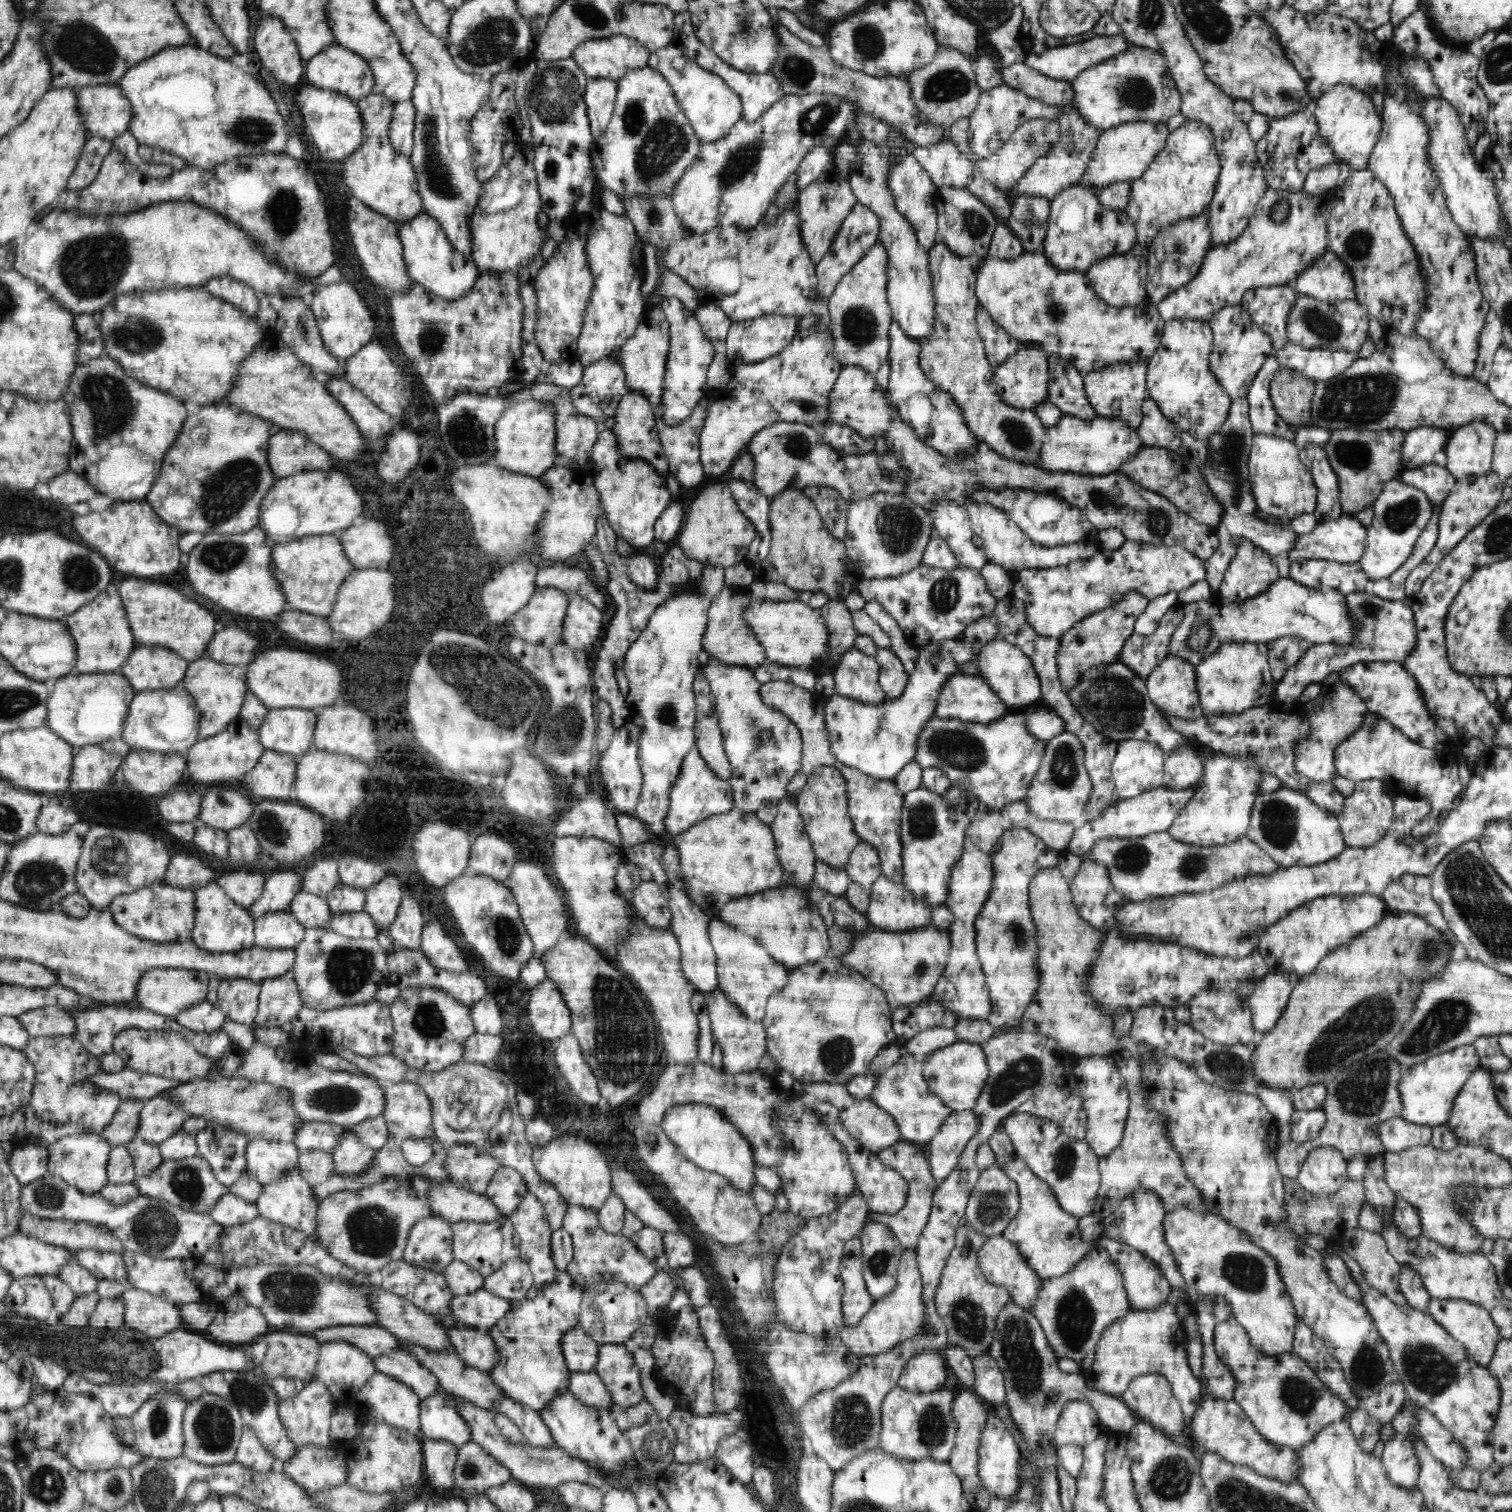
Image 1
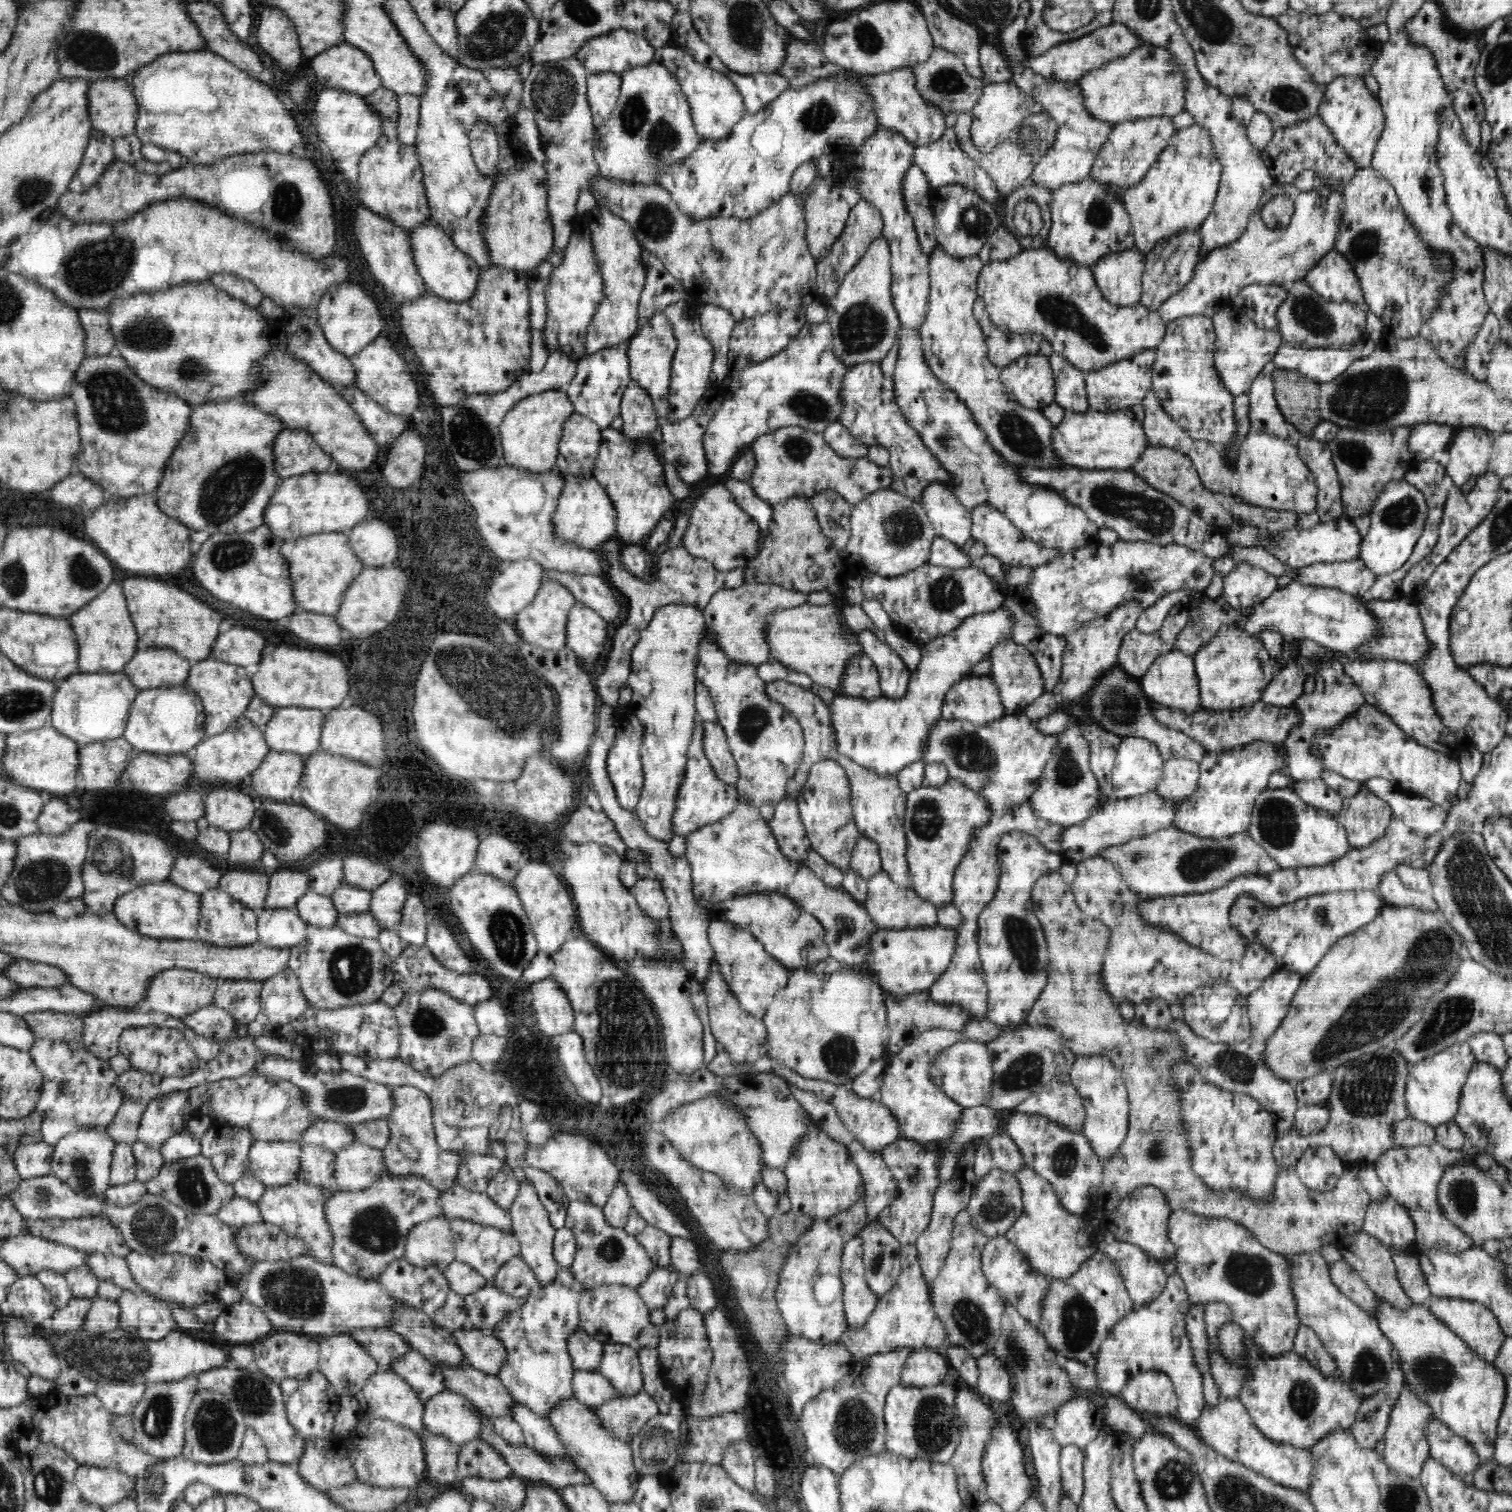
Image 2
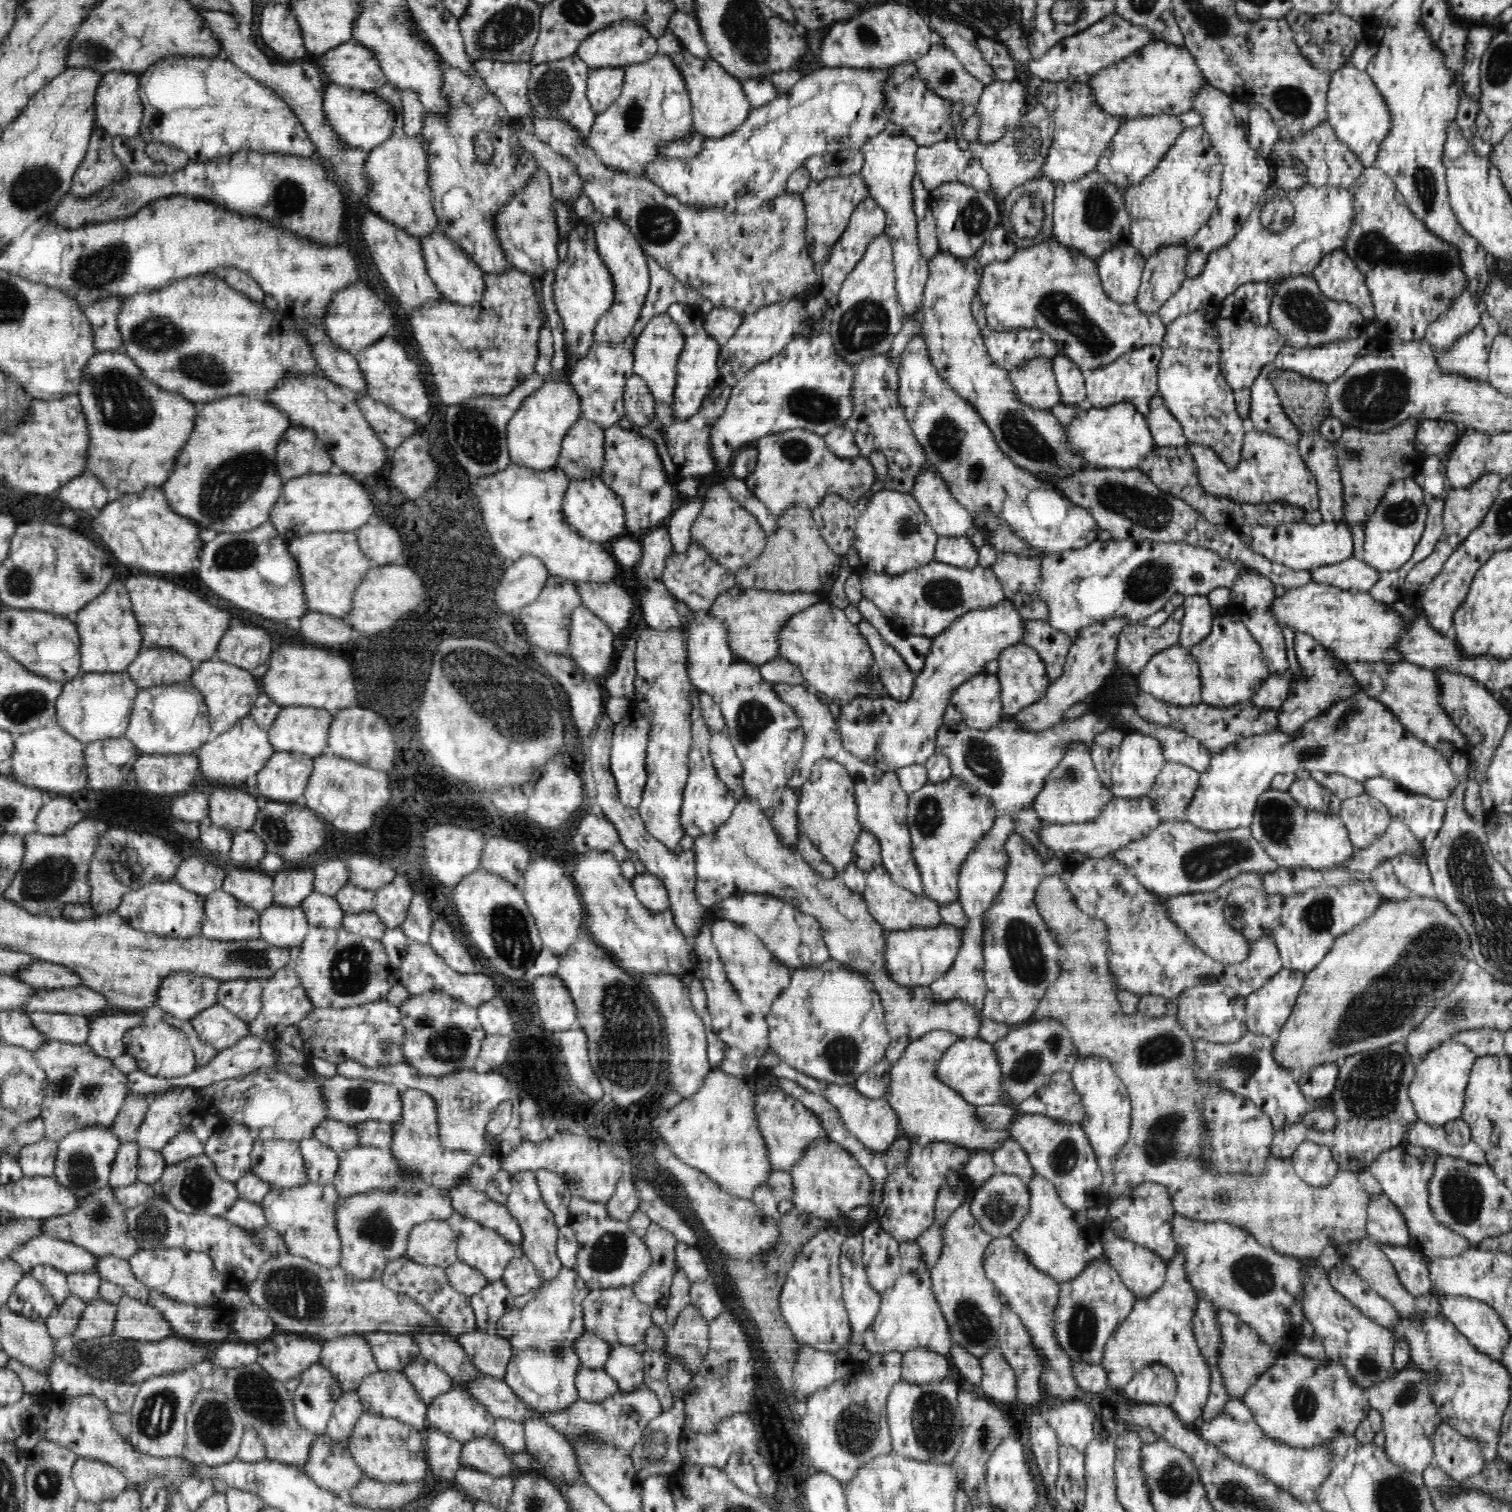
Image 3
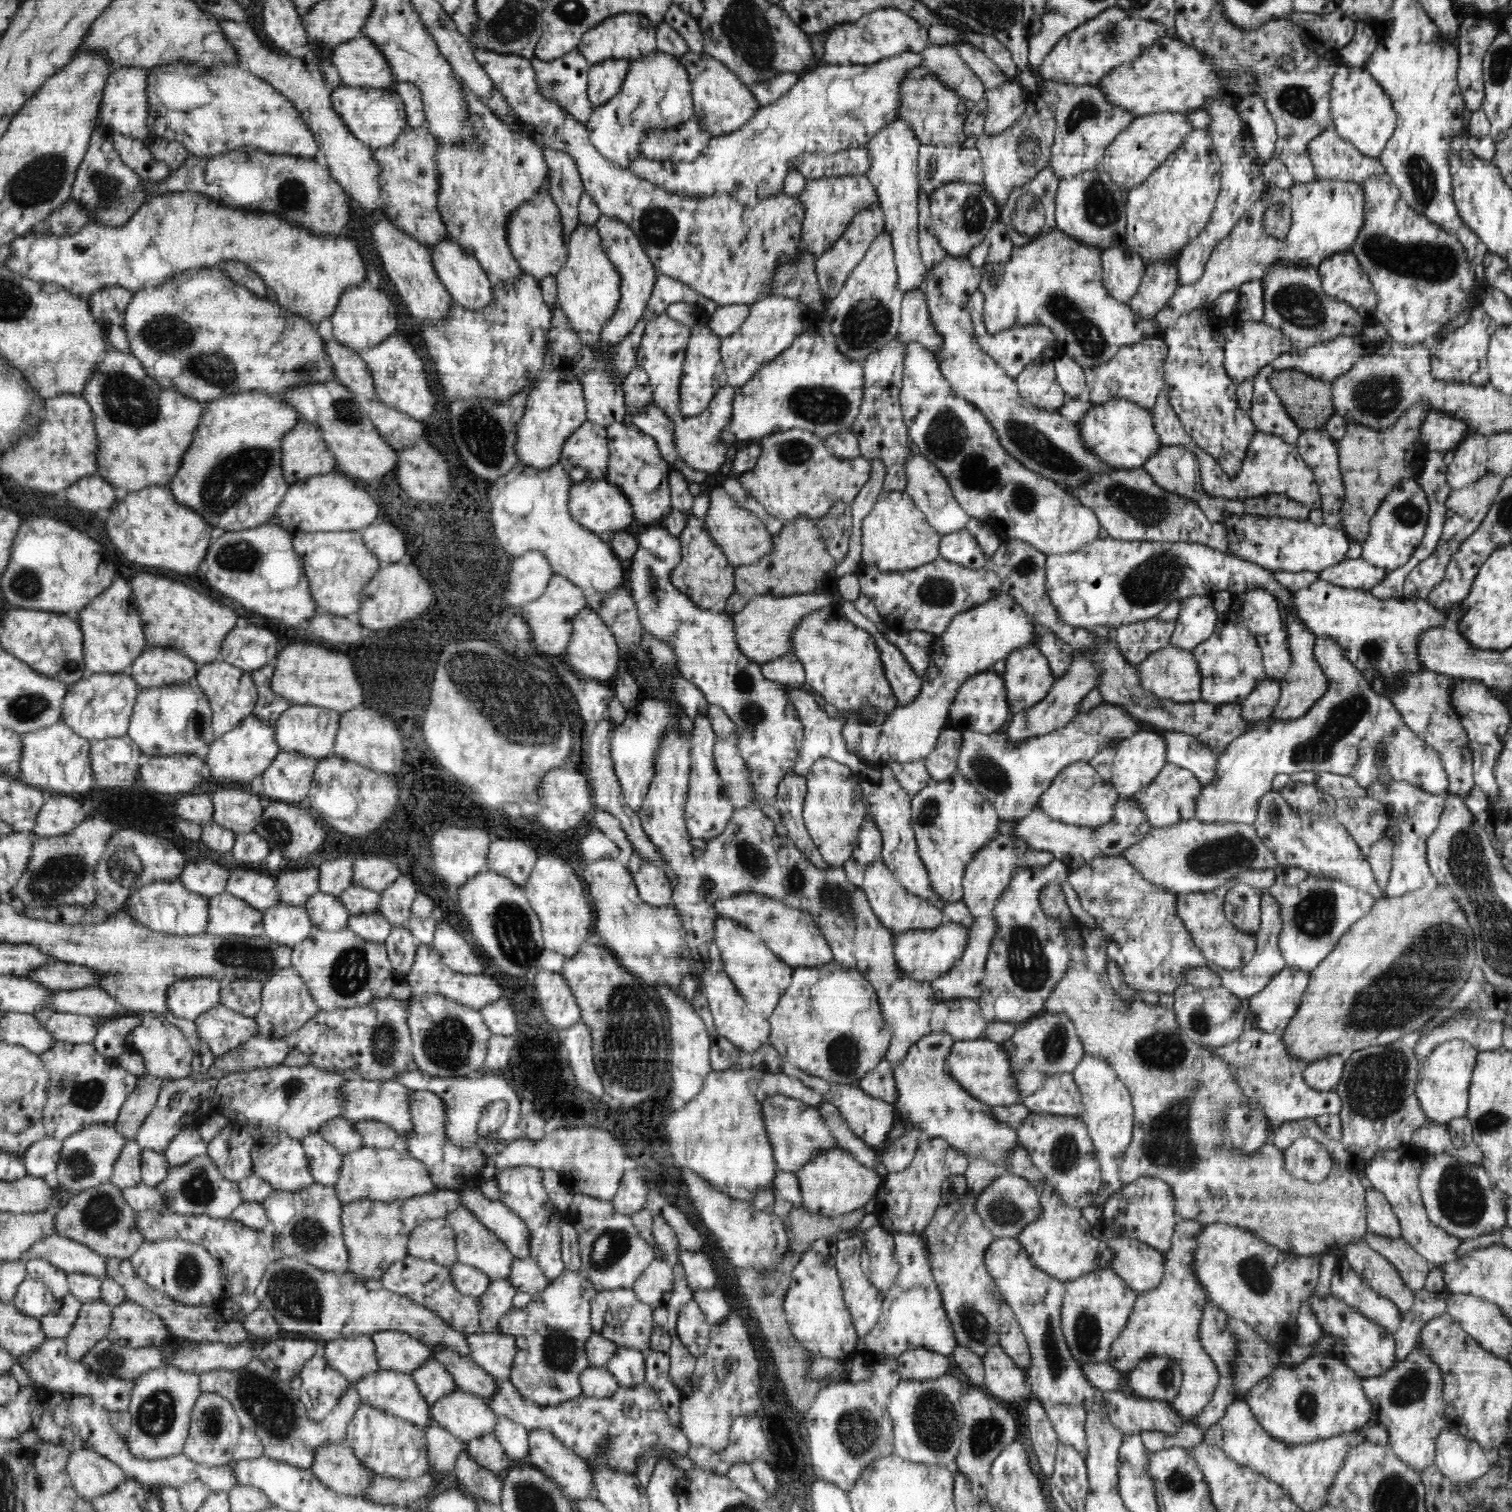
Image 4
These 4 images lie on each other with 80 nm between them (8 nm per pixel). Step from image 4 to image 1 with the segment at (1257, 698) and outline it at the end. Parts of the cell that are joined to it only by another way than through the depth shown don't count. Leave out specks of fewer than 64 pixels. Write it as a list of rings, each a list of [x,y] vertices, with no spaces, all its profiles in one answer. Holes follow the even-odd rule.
[[[1360,591],[1347,595],[1348,610],[1361,622],[1359,631],[1349,645],[1326,643],[1311,645],[1302,658],[1284,673],[1284,676],[1274,684],[1270,692],[1270,702],[1288,704],[1298,701],[1302,692],[1312,682],[1320,683],[1330,672],[1342,670],[1356,663],[1400,661],[1416,648],[1418,629],[1415,624],[1414,611],[1406,598],[1403,600],[1386,600],[1368,591]]]

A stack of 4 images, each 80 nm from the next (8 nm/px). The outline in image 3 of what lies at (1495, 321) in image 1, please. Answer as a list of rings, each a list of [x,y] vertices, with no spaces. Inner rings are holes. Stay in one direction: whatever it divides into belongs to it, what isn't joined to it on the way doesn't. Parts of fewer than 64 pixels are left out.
[[[1488,311],[1480,312],[1480,318],[1478,325],[1458,338],[1450,348],[1444,352],[1434,349],[1434,358],[1442,373],[1464,375],[1478,382],[1487,380],[1489,352],[1500,330],[1498,322]]]

